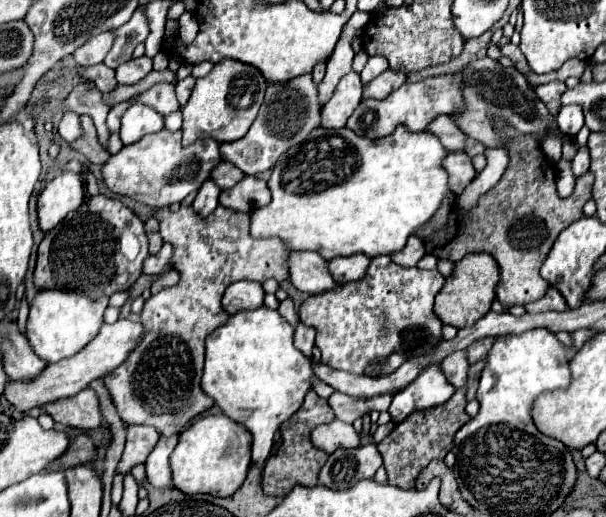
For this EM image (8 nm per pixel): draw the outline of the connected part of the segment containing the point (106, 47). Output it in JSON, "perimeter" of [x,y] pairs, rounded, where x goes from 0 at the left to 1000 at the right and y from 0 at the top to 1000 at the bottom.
{"perimeter":[[[170,62],[163,70],[153,70],[150,77],[144,77],[144,85],[137,85],[134,93],[127,93],[120,101],[127,128],[153,128],[153,124],[170,120],[177,101],[183,97],[186,74],[190,74],[186,62]]]}

